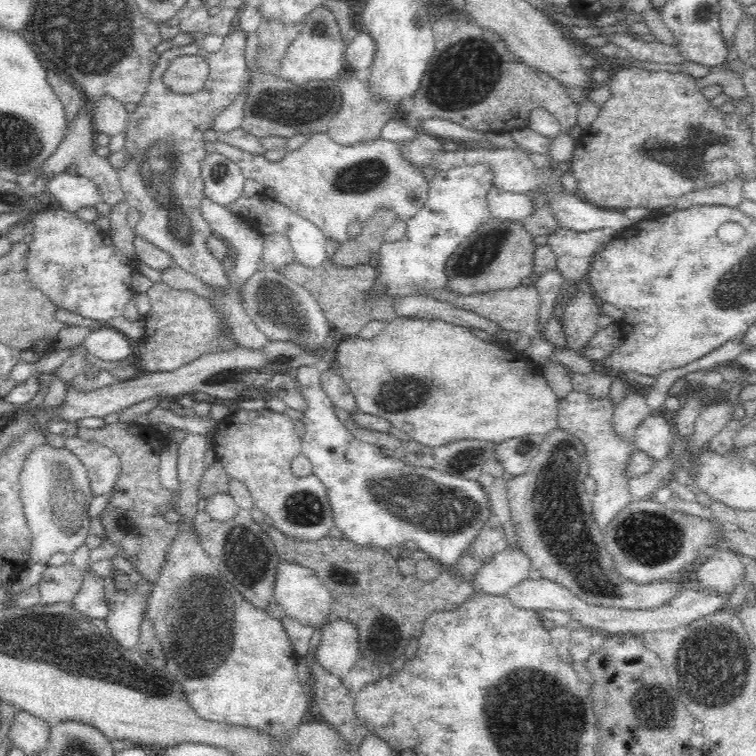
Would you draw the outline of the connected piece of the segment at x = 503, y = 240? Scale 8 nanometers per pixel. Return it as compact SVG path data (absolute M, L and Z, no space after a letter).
M488 220L488 224L480 226L470 238L466 238L454 254L450 254L446 272L450 282L446 282L448 290L458 296L470 294L488 294L500 290L512 290L516 286L524 286L522 280L530 278L534 272L534 244L530 242L530 234L520 228L514 220Z

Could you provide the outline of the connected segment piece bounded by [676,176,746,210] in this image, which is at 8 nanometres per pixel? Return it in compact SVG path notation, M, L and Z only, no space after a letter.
M732 178L732 180L726 180L722 184L716 184L716 186L710 186L706 190L698 190L694 194L688 194L684 198L680 198L676 202L676 208L678 210L684 210L684 208L690 208L690 206L728 206L728 208L738 208L744 200L744 192L742 192L742 186L744 186L744 178Z

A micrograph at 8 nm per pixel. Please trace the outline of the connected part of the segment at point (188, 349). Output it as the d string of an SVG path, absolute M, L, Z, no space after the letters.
M154 282L146 290L146 296L150 298L150 310L144 316L146 332L136 350L136 368L140 372L172 372L204 354L232 352L238 348L234 336L222 336L222 318L216 316L212 304L192 290L176 290L164 282Z

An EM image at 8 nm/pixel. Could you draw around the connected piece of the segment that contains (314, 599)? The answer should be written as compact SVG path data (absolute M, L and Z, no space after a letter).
M280 562L276 568L276 588L274 588L274 600L284 608L288 620L298 620L302 624L314 624L322 622L326 612L332 608L332 594L328 586L318 578L318 574L302 564L296 562Z

